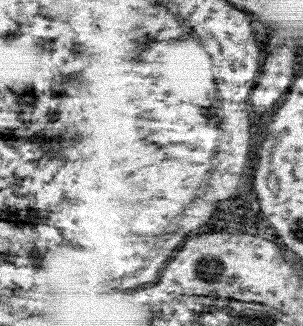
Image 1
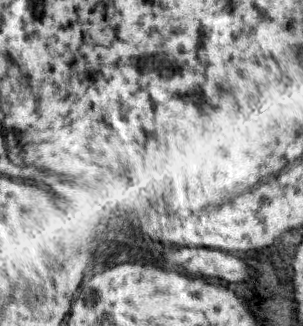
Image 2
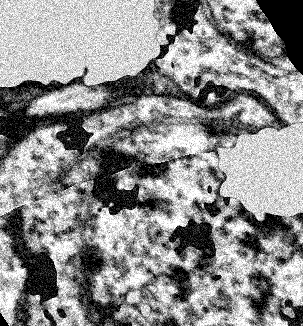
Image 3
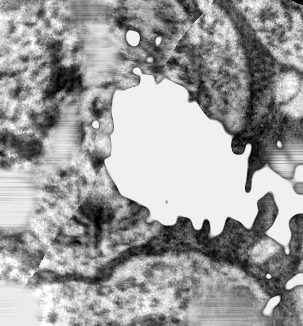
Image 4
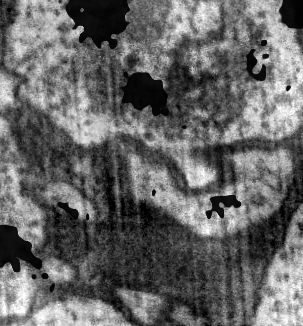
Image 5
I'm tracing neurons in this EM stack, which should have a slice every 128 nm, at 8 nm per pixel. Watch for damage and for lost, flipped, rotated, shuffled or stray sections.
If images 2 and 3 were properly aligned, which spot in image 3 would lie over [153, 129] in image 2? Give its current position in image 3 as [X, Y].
[189, 195]

